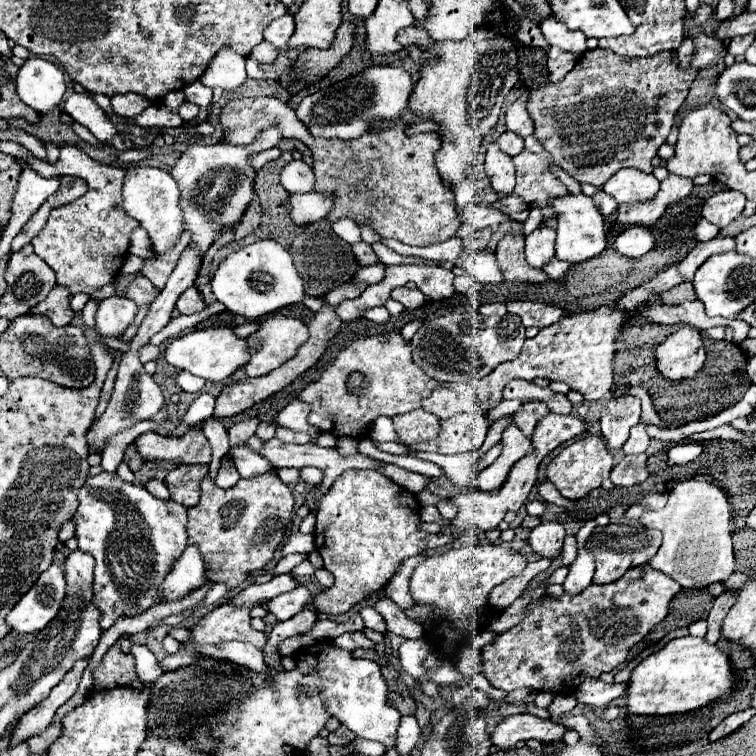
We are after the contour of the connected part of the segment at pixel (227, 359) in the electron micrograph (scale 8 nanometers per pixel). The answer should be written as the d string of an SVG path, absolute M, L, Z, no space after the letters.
M204 328L194 330L186 336L178 336L166 346L164 354L168 364L212 382L226 380L236 368L248 362L248 350L244 350L244 340L236 338L230 328Z

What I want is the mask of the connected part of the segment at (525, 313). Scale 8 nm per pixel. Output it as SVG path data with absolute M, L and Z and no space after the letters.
M508 302L508 312L518 314L524 326L546 328L560 320L562 310L558 306L550 306L544 302Z

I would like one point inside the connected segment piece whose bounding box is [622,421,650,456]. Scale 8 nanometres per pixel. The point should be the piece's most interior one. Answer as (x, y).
(638, 442)

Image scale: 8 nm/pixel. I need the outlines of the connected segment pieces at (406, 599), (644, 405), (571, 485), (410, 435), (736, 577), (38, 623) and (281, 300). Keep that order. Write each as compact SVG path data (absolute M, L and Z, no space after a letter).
M424 554L406 558L406 560L398 566L396 574L388 580L388 584L384 584L384 588L380 588L378 592L374 592L374 596L376 596L376 598L382 598L382 596L384 596L384 598L390 598L390 600L394 600L402 610L410 608L410 606L412 606L412 598L408 596L408 582L410 582L412 570L414 570L418 564L422 564L426 558L428 558L428 556L424 556Z
M632 387L627 392L630 395L638 396L641 401L641 420L646 424L652 424L658 427L662 427L662 421L658 416L658 413L654 409L651 398L648 391L642 387Z
M588 434L586 438L580 438L576 442L572 442L570 446L566 446L546 468L546 476L548 480L556 486L556 490L570 500L580 500L584 498L590 490L600 488L600 482L604 478L608 478L610 470L612 470L614 462L612 462L612 454L606 448L604 440L598 436Z
M422 408L394 416L392 424L396 428L398 440L406 446L436 440L436 436L440 434L440 418Z
M732 572L726 580L722 580L722 586L726 588L726 590L738 590L742 584L744 584L744 580L748 580L748 576L746 574L742 574L742 572Z
M52 564L40 574L30 592L8 612L6 624L12 632L34 634L44 630L60 612L66 598L66 580L62 568Z
M260 240L228 254L212 278L212 292L218 302L226 306L226 310L252 320L258 320L296 302L306 304L314 312L322 308L322 300L308 300L304 296L302 278L292 264L290 252L274 240Z

